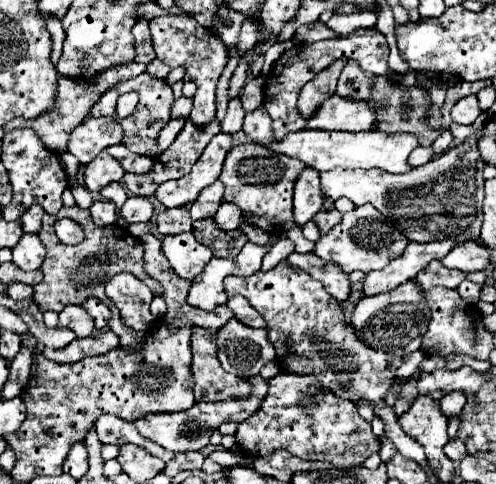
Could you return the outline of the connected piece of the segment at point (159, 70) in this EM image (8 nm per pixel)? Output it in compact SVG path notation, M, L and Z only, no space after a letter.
M154 58L154 60L148 64L146 72L148 72L150 76L154 76L154 78L166 78L168 72L170 72L170 68L168 68L166 64L162 64L162 62L158 62L158 60Z

